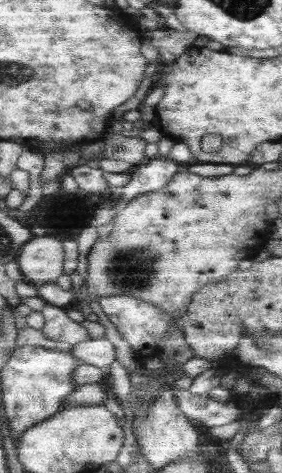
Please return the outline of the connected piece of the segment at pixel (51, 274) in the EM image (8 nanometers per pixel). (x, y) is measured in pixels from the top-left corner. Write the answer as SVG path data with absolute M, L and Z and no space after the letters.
M37 236L22 248L17 262L26 281L39 287L54 283L65 274L65 255L62 240L53 236Z

